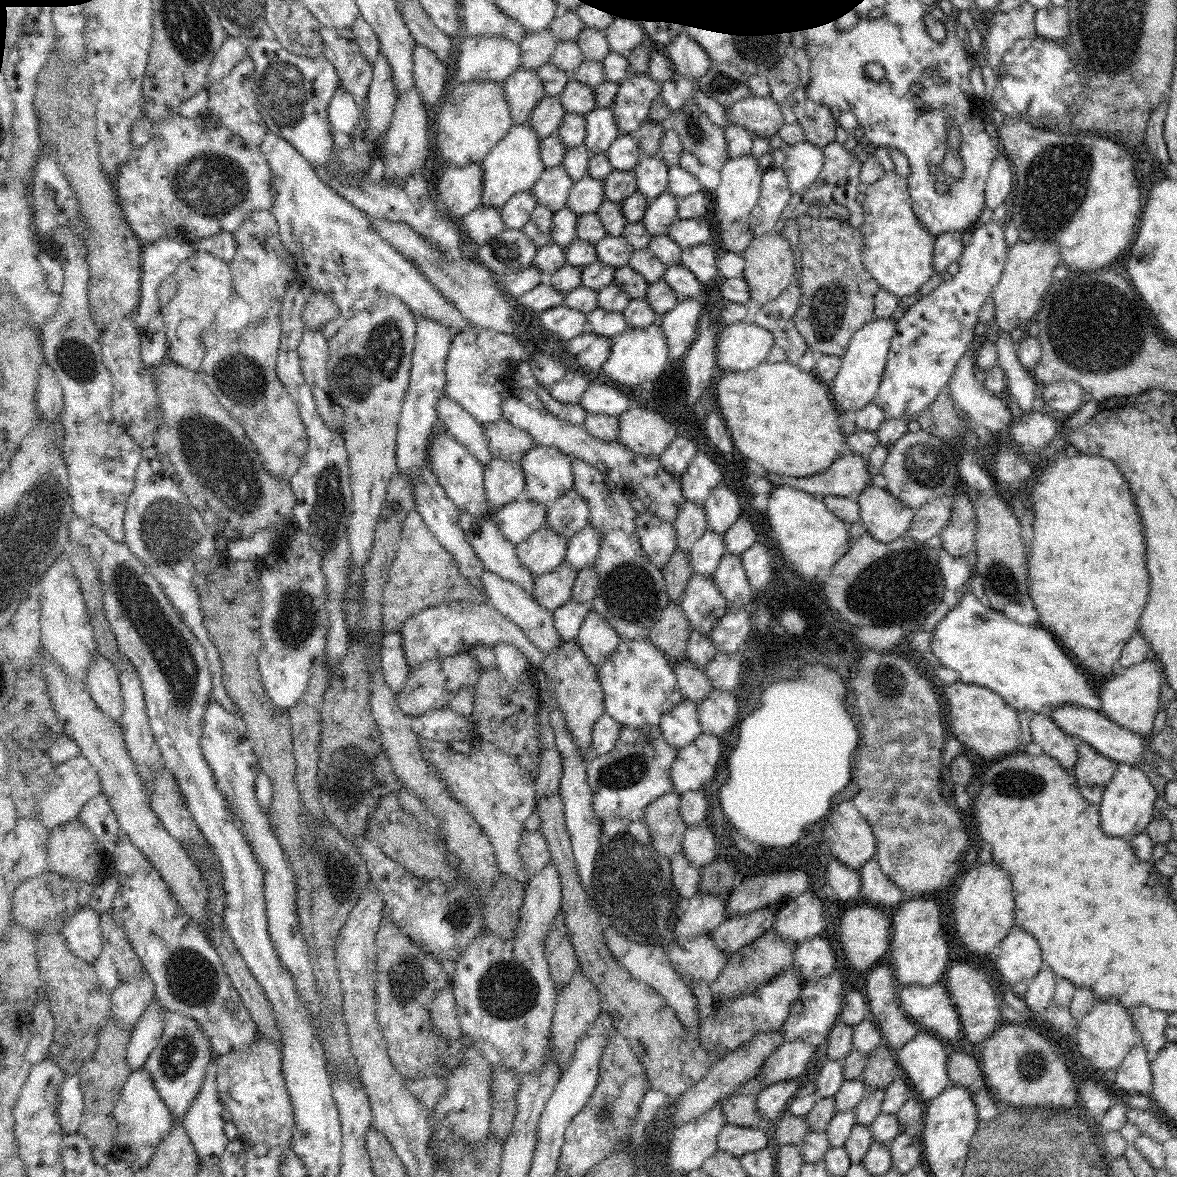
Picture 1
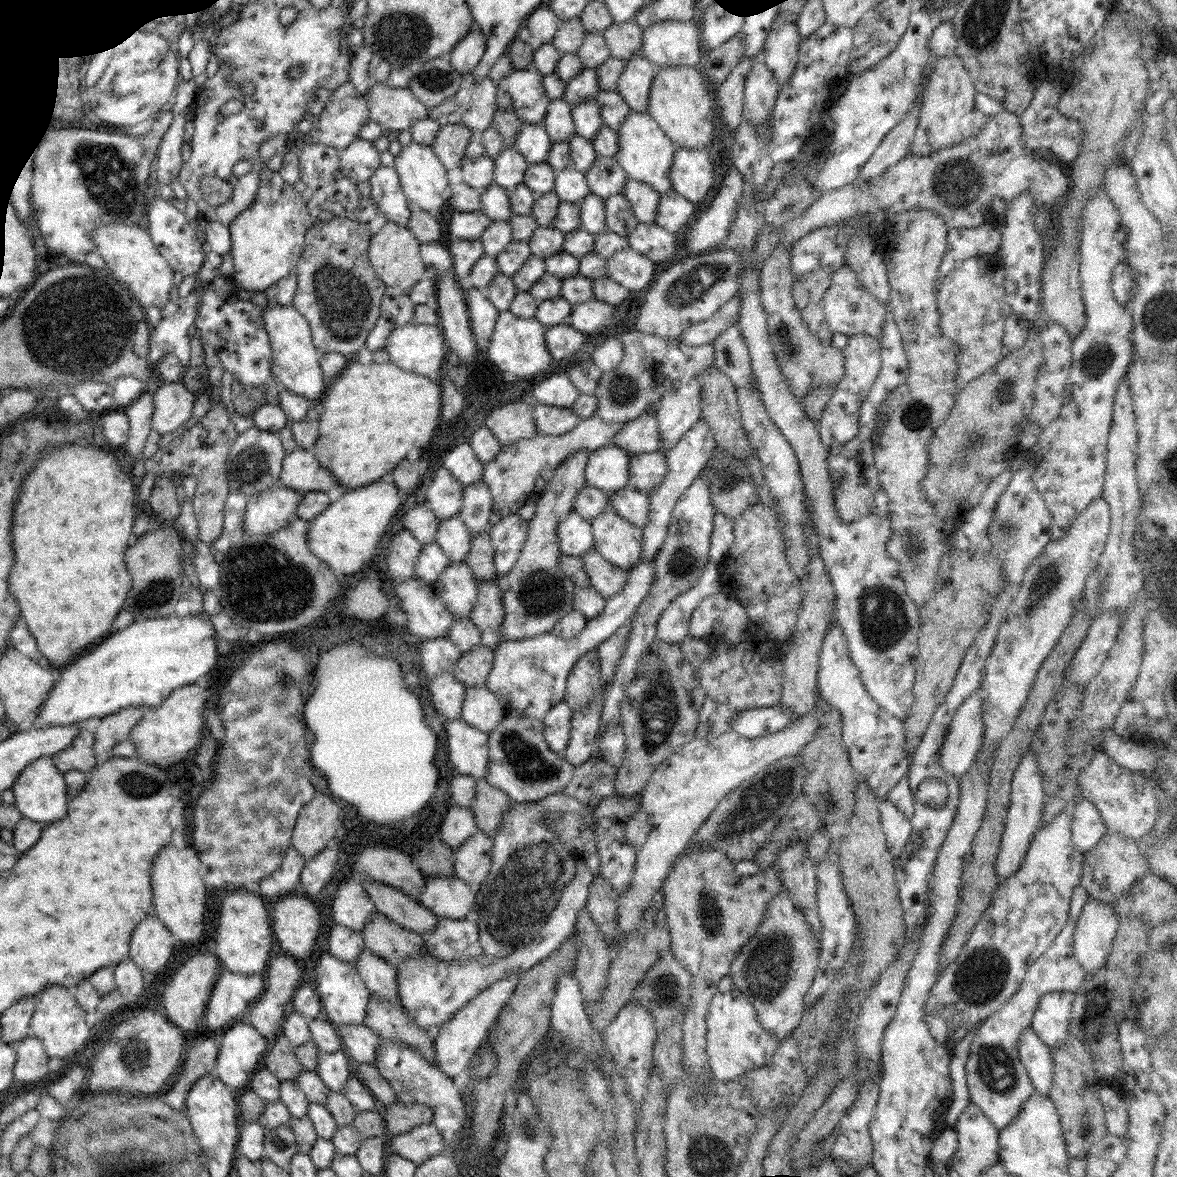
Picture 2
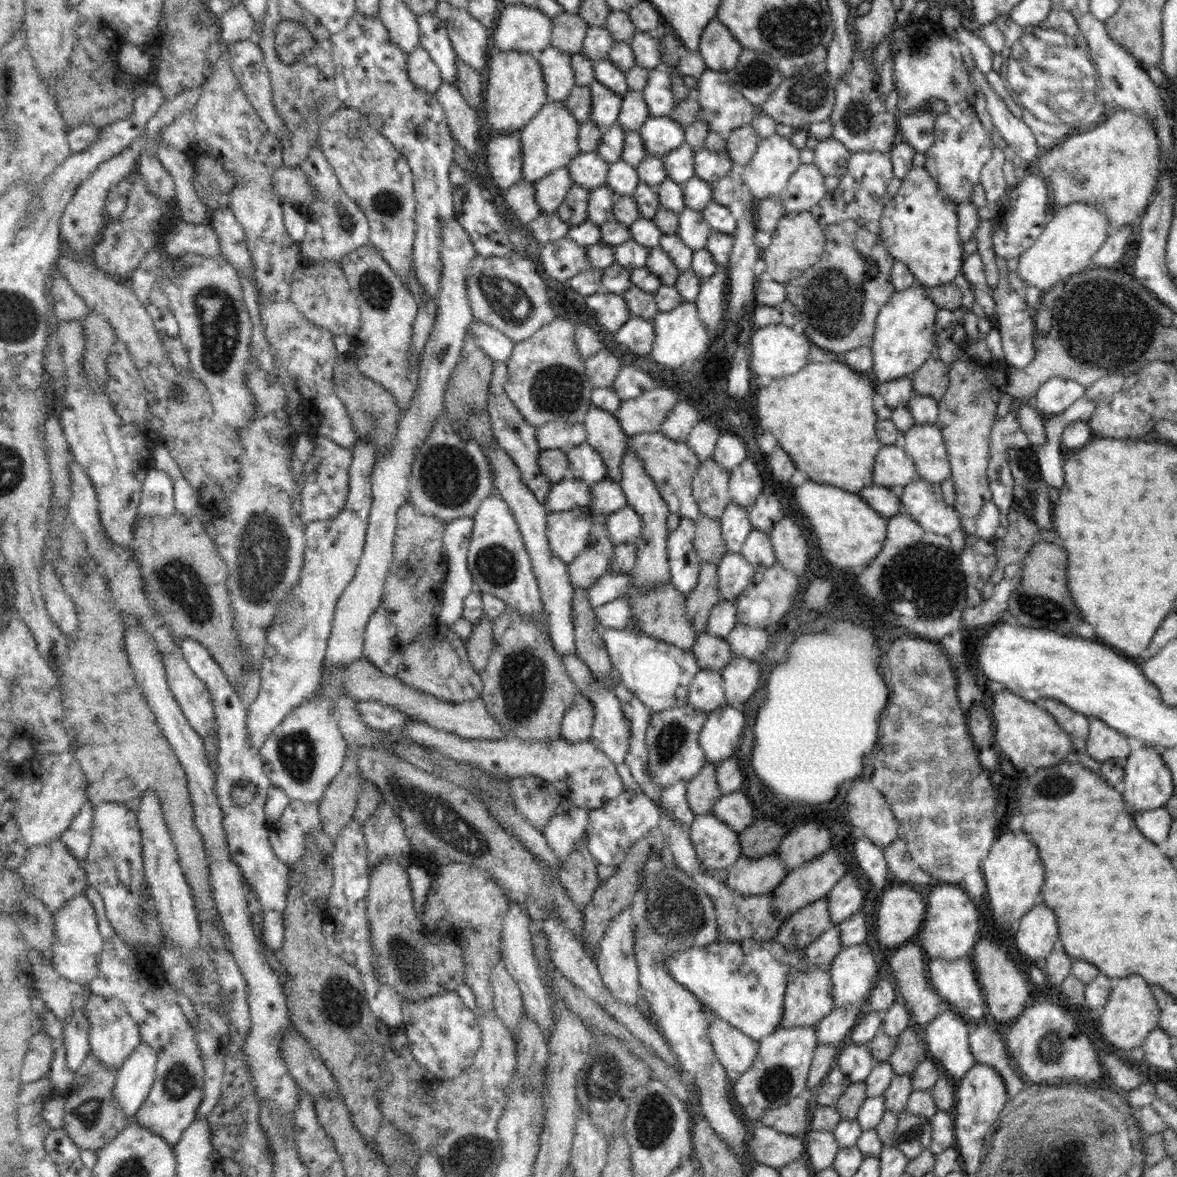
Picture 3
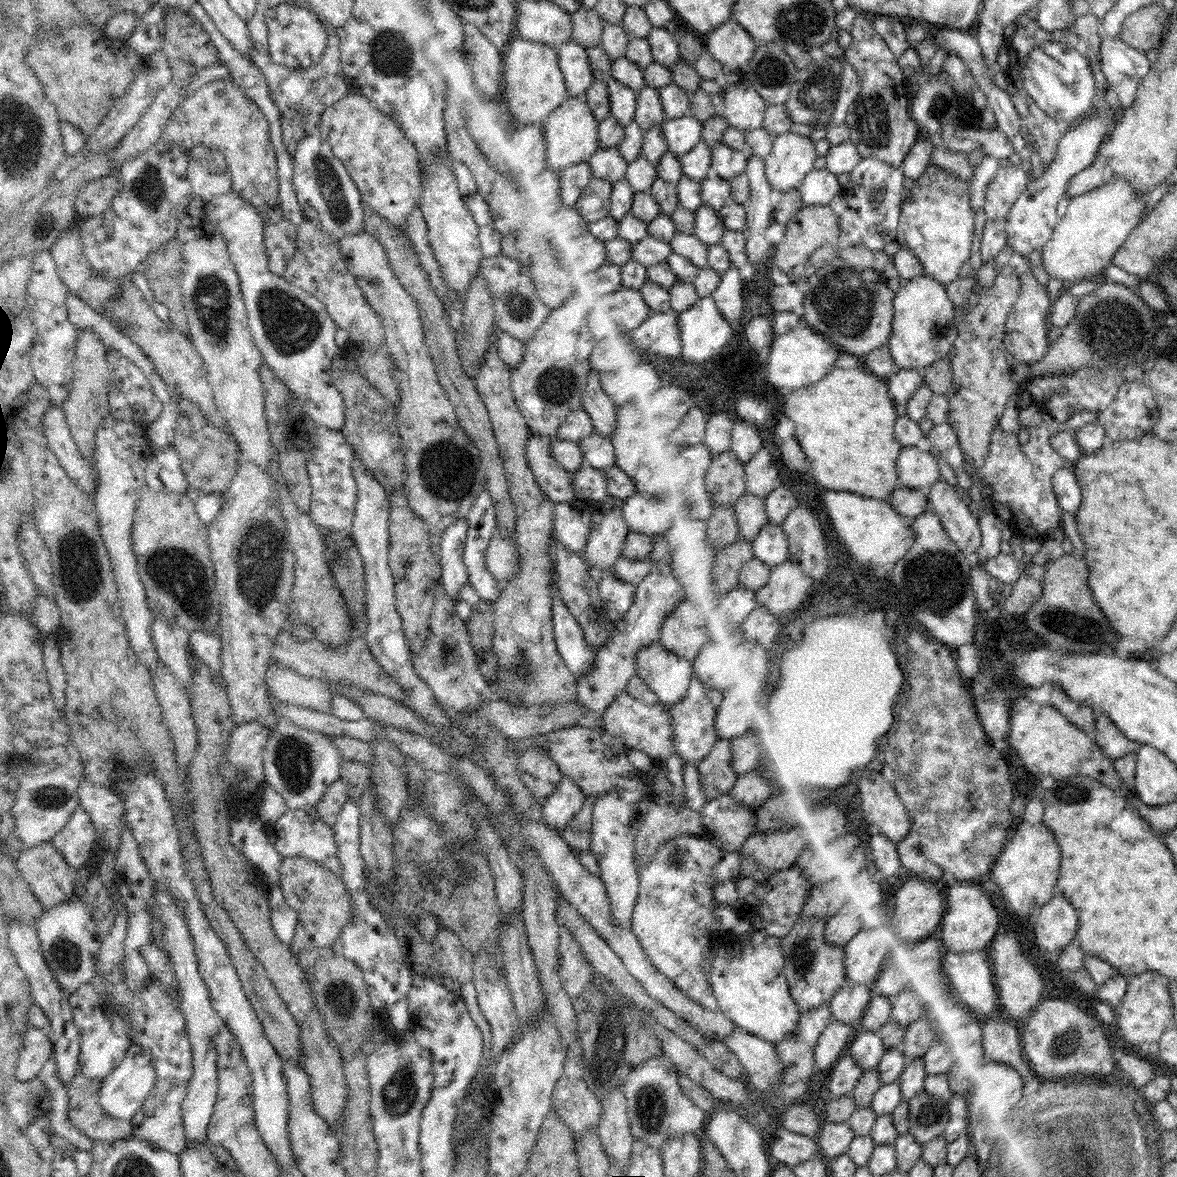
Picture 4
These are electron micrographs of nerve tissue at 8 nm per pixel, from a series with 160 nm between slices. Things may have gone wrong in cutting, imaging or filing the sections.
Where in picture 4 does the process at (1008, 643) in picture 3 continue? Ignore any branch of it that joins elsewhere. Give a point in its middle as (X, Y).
(1146, 708)

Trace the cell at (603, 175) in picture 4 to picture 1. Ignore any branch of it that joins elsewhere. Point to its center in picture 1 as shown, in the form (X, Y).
(551, 189)

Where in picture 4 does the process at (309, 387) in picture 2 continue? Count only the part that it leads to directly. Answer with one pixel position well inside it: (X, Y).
(924, 326)

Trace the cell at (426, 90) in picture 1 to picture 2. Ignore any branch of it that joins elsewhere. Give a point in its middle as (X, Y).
(731, 95)

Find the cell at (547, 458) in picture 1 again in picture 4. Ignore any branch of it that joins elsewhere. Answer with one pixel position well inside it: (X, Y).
(598, 451)

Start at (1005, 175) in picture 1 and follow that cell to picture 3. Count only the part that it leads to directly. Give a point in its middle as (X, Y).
(1013, 131)

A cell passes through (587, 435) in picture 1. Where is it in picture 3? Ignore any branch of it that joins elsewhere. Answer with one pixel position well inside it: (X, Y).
(671, 466)

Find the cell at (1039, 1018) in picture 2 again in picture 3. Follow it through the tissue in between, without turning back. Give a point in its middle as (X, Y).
(113, 1036)

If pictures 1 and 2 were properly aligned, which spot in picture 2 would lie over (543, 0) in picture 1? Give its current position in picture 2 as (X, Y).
(633, 0)

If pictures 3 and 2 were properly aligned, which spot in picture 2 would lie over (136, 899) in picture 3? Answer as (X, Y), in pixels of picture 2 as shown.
(1040, 899)

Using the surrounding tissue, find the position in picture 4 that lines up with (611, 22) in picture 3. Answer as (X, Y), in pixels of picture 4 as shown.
(613, 27)

